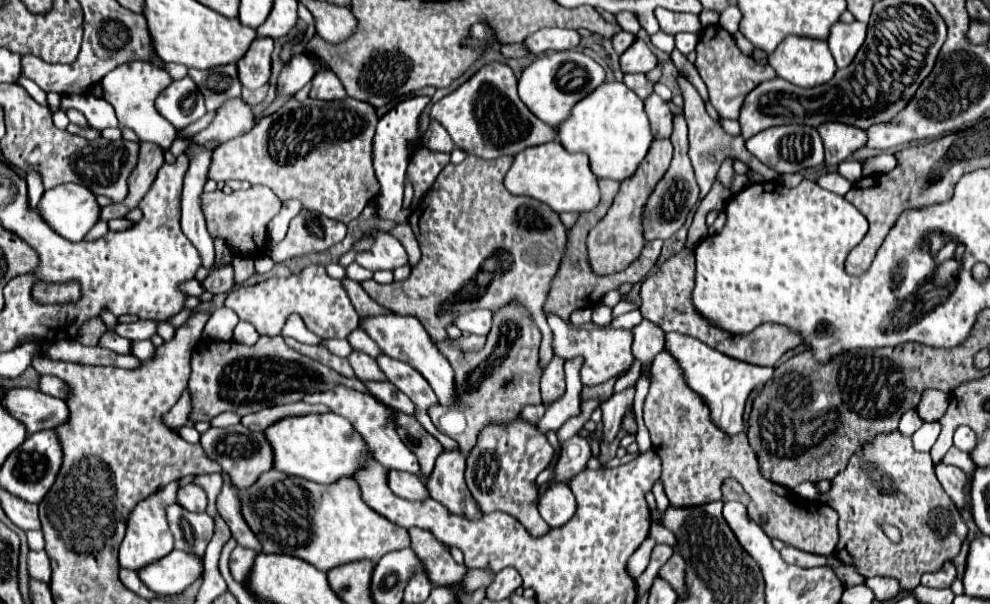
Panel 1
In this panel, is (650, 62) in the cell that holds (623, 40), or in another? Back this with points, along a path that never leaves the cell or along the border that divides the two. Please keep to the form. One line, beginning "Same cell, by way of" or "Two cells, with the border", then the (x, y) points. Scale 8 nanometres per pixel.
Two cells, with the border (620, 55), (623, 54), (623, 52), (625, 52), (627, 48), (630, 48), (633, 45), (633, 42), (635, 42), (636, 38)

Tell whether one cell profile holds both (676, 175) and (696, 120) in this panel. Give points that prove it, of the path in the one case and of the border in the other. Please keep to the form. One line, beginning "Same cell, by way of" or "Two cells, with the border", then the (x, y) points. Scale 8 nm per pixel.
Two cells, with the border (683, 115), (688, 126), (688, 157), (691, 161), (692, 169), (694, 170), (694, 175), (697, 184), (700, 188), (700, 199)

